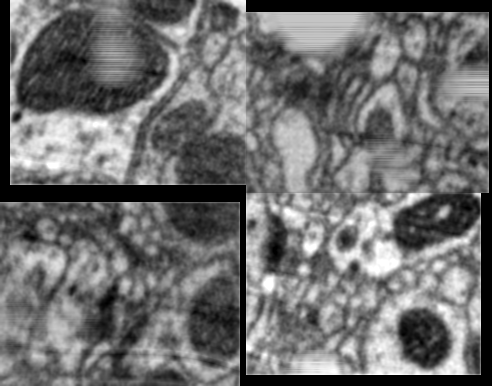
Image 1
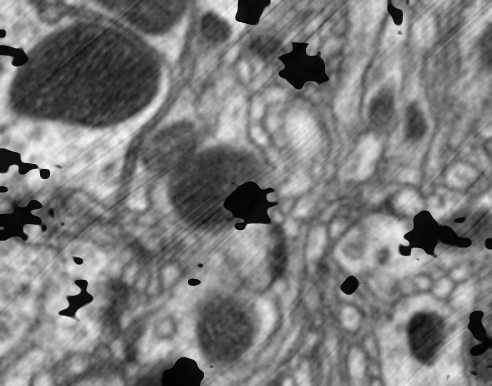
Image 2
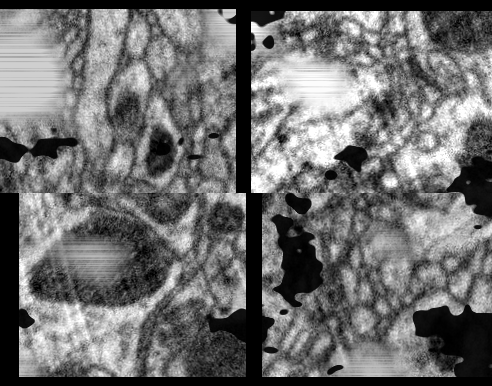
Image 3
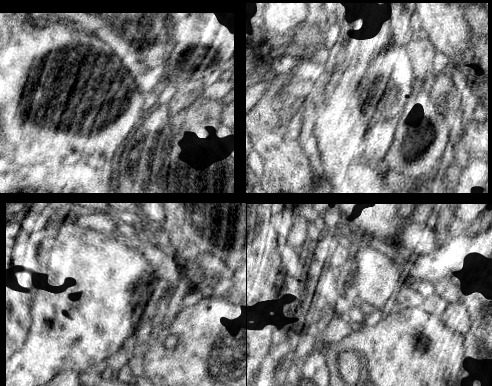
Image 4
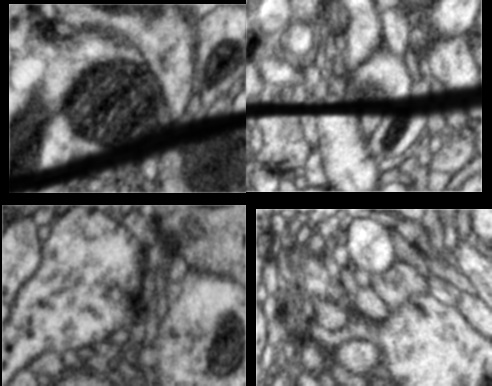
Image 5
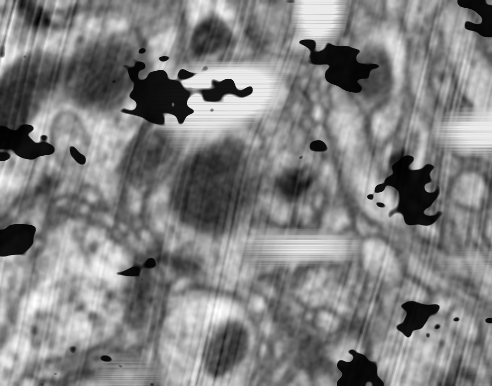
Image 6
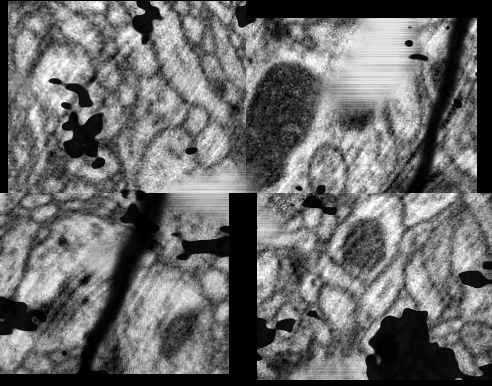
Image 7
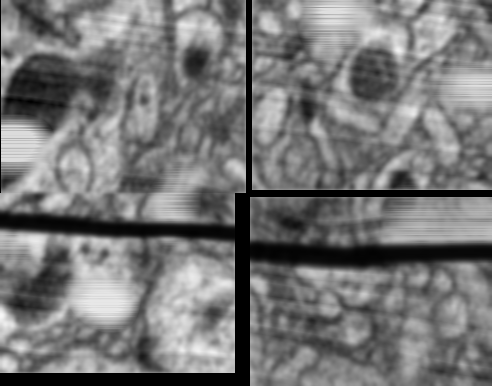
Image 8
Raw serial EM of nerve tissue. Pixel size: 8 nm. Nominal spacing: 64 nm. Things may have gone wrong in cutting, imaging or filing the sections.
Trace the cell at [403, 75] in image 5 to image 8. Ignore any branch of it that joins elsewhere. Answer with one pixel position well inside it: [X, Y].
[374, 73]

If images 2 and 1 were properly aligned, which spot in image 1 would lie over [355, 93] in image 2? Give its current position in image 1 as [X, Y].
[352, 104]

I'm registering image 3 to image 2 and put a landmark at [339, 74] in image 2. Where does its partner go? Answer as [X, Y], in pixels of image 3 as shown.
[84, 82]

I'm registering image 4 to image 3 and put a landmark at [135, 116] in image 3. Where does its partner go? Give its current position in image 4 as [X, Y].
[392, 106]

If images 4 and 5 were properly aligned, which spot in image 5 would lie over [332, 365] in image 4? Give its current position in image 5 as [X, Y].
[334, 358]

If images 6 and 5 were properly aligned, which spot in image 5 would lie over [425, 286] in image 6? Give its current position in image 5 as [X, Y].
[418, 272]

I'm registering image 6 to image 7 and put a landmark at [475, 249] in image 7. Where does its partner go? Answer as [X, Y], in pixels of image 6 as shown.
[476, 60]

